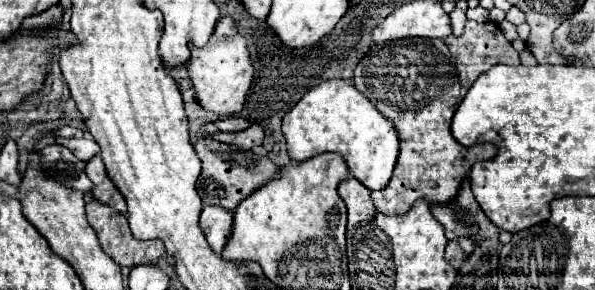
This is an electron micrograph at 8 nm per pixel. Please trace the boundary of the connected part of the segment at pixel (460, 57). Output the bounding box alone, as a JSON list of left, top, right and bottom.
[353,20,519,214]

